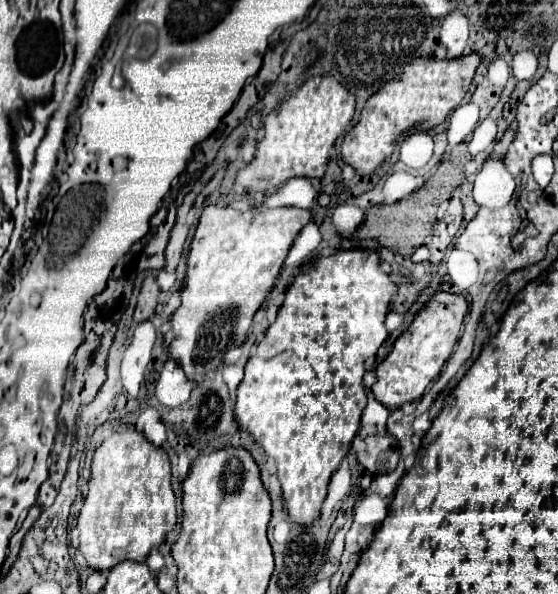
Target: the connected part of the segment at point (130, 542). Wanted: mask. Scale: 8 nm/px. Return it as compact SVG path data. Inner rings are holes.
M127 428L103 440L103 444L93 454L91 470L93 470L93 476L89 480L89 492L85 496L83 508L77 518L79 552L83 554L87 566L97 572L107 572L123 560L145 562L149 552L161 546L169 530L173 530L177 524L175 496L171 490L171 466L165 450L155 448L135 428Z

